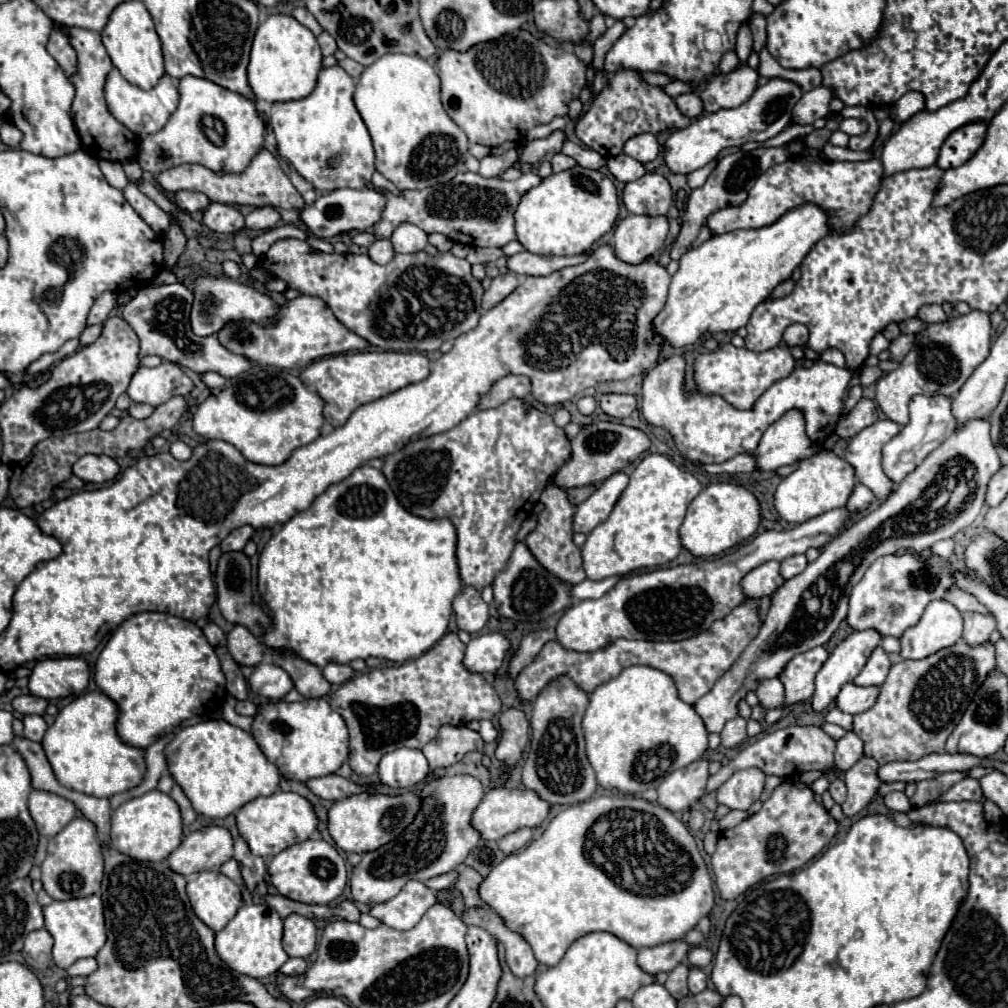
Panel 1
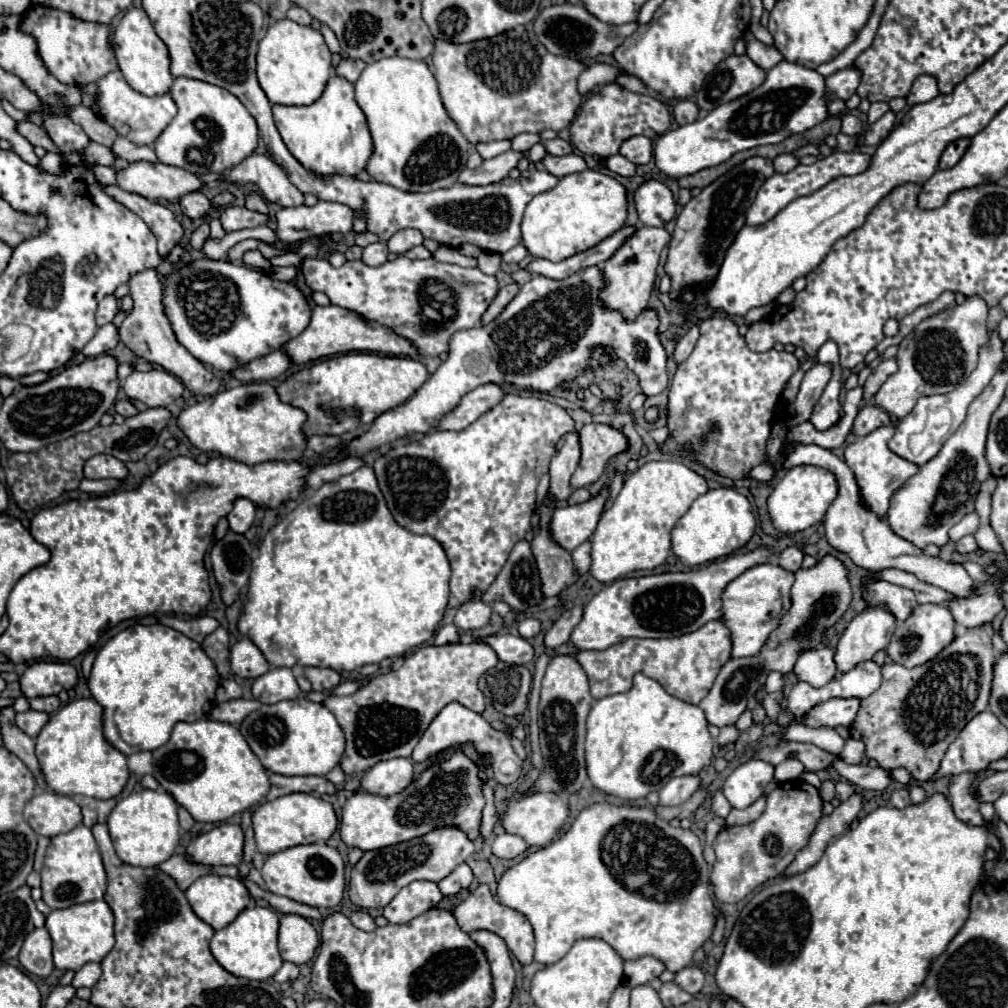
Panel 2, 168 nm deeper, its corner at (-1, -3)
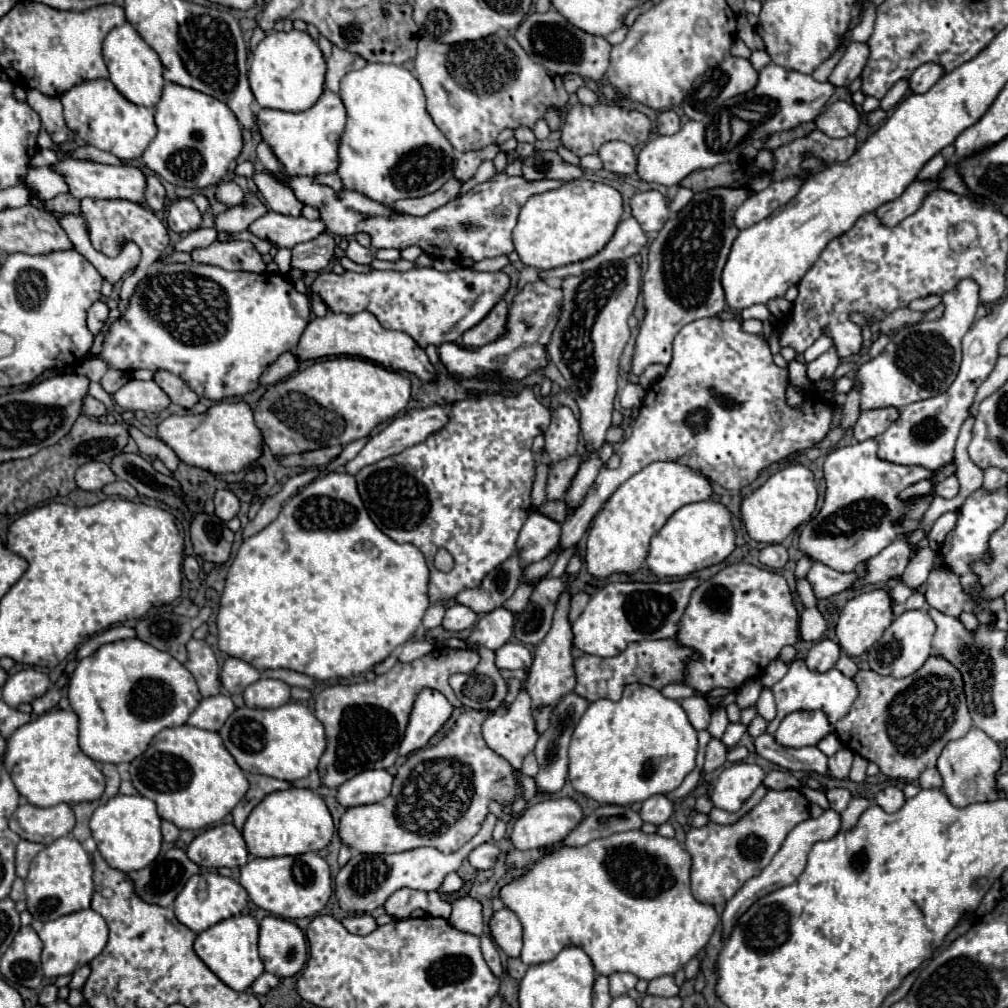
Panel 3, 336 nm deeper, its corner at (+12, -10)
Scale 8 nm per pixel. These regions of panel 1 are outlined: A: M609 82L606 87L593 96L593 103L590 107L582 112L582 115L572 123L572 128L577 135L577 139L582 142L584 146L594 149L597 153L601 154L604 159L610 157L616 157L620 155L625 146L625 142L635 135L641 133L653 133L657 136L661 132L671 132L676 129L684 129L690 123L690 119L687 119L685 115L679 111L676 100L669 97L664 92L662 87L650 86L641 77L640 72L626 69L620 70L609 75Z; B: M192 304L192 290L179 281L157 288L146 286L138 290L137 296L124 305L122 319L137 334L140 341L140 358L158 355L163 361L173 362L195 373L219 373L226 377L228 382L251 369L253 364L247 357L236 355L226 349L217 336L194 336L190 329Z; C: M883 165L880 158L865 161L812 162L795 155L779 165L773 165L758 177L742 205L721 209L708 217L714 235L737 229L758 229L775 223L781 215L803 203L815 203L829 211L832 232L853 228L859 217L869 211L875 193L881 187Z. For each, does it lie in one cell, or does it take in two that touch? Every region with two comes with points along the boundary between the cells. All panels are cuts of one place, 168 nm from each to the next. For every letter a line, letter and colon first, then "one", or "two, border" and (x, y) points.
A: one
B: one
C: one

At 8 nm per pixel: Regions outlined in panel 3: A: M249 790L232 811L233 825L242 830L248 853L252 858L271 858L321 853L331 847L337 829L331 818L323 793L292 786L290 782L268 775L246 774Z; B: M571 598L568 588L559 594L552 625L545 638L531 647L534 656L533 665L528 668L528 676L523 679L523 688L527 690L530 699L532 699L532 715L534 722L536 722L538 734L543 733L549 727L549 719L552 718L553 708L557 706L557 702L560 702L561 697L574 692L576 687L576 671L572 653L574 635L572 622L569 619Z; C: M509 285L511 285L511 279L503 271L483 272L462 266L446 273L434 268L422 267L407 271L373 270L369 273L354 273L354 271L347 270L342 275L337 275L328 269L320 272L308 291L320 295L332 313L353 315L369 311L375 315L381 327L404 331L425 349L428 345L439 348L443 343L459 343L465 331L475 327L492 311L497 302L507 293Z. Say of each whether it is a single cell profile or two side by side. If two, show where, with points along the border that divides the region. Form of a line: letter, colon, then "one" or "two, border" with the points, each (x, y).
A: two, border (290, 785), (284, 789), (269, 792), (248, 813), (242, 824), (242, 829)
B: one
C: one

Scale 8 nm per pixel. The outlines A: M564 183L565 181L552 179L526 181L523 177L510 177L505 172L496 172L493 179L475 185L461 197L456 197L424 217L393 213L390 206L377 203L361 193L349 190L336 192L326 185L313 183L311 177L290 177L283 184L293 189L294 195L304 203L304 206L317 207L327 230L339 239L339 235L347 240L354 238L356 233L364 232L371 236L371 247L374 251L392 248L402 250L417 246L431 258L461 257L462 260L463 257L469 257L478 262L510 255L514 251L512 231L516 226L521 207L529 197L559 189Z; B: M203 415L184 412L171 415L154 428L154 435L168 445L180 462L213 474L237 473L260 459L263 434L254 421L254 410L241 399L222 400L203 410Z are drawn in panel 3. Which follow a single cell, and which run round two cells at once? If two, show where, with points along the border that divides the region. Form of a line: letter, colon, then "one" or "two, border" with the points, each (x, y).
A: one
B: one

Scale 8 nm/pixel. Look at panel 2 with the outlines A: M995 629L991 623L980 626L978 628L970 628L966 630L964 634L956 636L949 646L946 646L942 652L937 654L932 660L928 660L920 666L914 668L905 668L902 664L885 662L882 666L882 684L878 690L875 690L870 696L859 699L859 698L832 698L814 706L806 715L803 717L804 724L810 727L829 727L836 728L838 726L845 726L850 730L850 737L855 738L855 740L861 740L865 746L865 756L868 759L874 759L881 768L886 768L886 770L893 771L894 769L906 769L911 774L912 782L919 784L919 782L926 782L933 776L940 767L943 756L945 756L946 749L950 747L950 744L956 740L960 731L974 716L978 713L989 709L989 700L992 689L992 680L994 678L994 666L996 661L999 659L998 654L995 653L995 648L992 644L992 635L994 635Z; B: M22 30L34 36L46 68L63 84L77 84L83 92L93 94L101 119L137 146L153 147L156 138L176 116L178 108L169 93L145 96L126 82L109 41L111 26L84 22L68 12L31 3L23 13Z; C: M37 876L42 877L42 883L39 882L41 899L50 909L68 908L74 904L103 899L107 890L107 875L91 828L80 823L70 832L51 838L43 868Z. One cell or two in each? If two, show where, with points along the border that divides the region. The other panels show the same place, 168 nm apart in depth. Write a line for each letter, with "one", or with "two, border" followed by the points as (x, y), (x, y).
A: two, border (861, 699), (855, 718), (848, 727)
B: two, border (119, 69), (113, 69), (95, 81), (84, 84), (81, 87)
C: one

